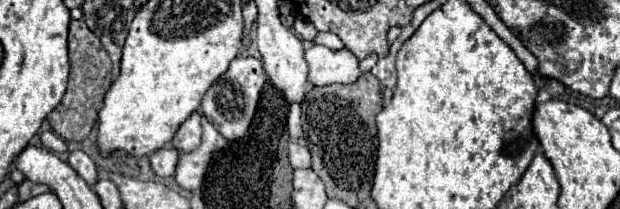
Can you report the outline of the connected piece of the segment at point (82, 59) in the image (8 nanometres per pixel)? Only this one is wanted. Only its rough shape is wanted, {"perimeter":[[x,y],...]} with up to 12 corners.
{"perimeter":[[85,21],[69,27],[69,87],[47,121],[83,141],[111,83],[111,59]]}

